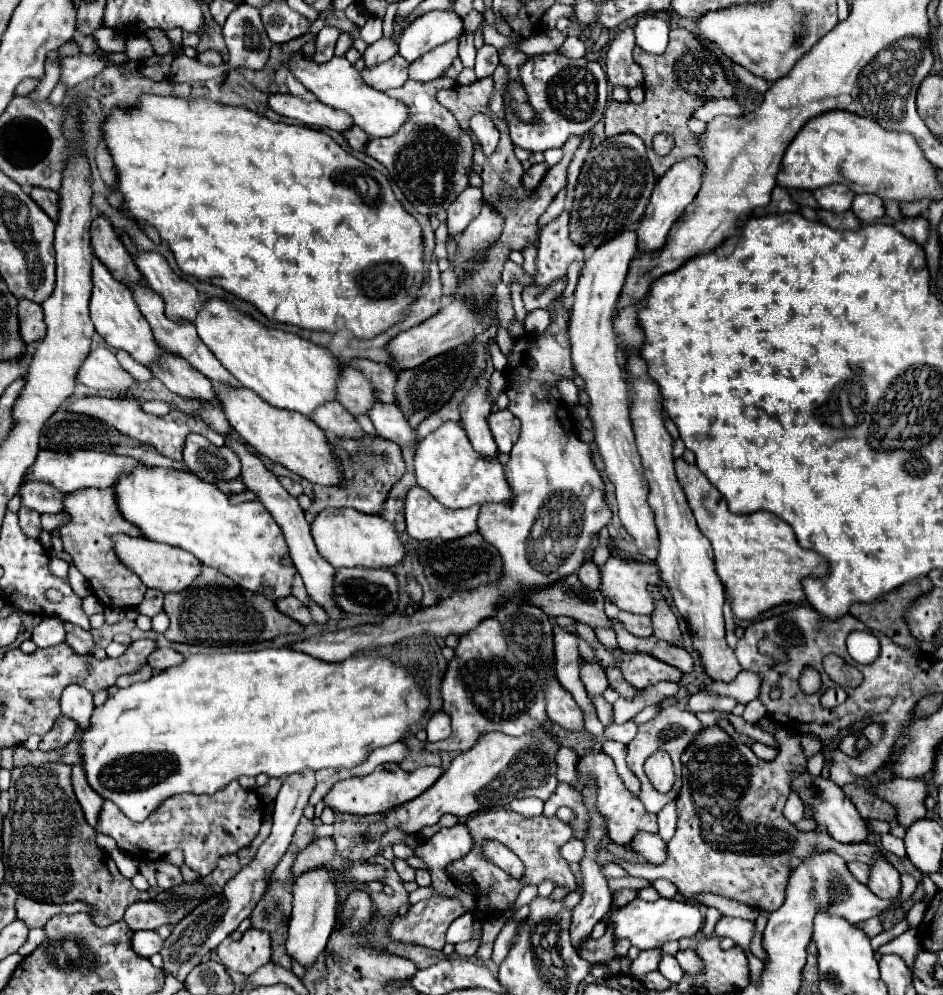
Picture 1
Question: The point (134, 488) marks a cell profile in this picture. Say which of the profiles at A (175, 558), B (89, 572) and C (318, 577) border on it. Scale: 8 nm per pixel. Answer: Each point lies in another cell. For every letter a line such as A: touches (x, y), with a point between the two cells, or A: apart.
A: touches (177, 546)
B: touches (123, 515)
C: touches (276, 523)

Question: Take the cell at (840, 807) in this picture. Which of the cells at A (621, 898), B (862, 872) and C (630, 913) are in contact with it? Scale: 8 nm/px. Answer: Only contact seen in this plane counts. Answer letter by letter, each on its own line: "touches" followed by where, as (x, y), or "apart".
A: apart
B: apart
C: apart

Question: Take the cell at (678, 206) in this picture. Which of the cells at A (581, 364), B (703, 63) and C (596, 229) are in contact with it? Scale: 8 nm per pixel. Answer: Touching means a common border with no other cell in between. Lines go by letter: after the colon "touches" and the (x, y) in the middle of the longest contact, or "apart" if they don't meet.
A: touches (637, 240)
B: touches (675, 163)
C: touches (647, 205)

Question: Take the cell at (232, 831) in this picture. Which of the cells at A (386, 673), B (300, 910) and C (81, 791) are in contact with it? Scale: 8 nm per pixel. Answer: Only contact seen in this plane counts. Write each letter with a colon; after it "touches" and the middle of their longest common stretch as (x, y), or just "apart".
A: touches (164, 802)
B: apart
C: touches (99, 814)

